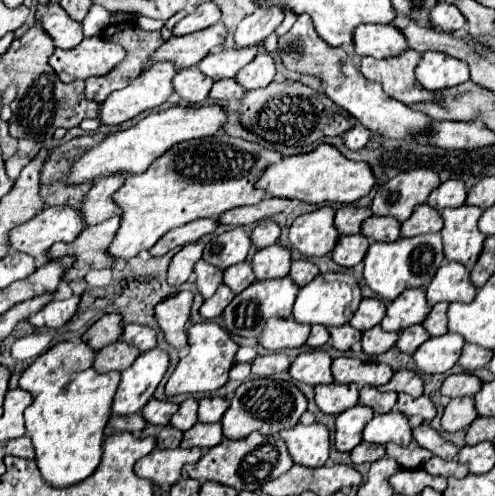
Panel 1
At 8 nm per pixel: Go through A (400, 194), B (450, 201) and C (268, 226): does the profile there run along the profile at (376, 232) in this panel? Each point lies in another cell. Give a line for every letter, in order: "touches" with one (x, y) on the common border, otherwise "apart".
A: touches (388, 215)
B: apart
C: apart

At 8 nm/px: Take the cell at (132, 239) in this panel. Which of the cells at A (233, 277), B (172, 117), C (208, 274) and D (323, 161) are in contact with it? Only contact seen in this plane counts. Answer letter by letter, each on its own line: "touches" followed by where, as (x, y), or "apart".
A: apart
B: touches (170, 149)
C: apart
D: touches (262, 173)

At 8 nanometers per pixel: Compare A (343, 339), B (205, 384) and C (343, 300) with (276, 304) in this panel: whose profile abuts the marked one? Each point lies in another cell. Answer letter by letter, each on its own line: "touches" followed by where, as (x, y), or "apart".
A: apart
B: touches (226, 329)
C: touches (294, 300)

